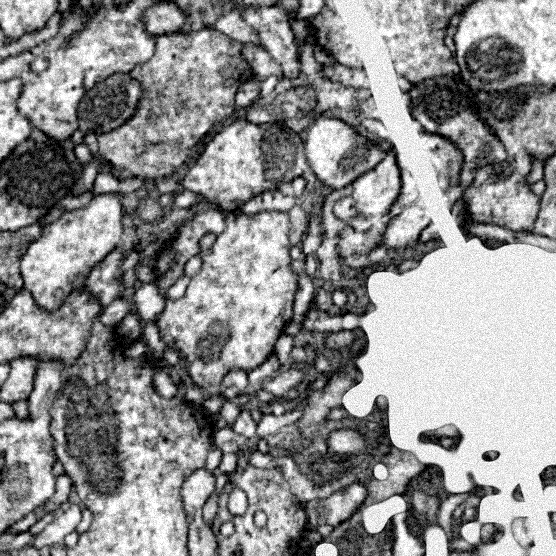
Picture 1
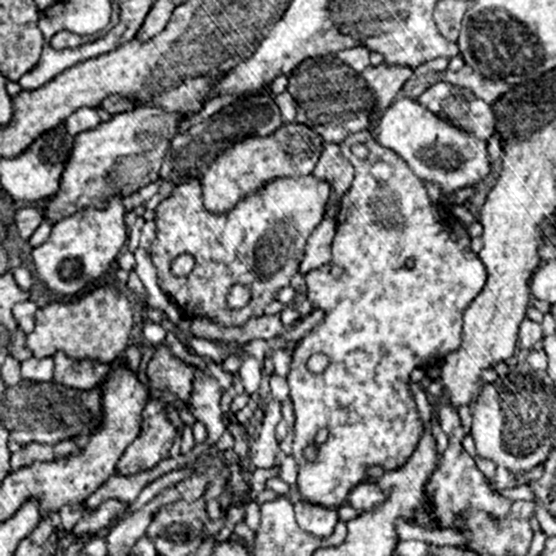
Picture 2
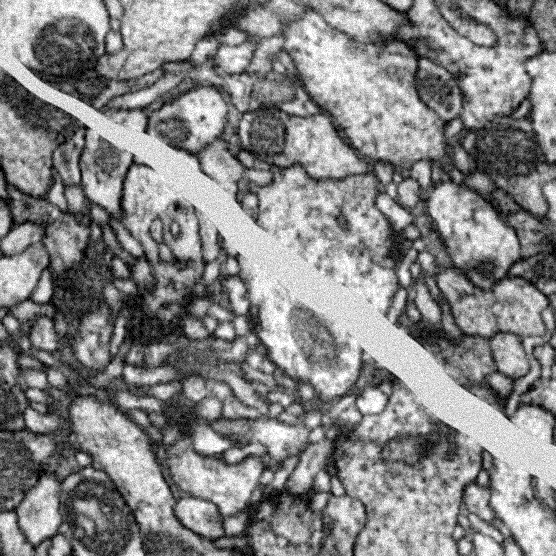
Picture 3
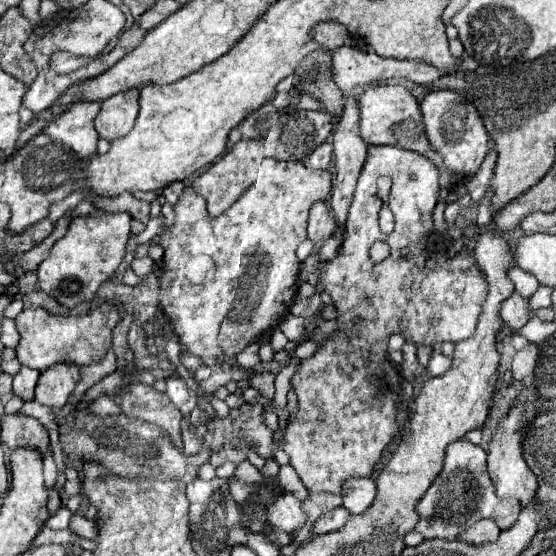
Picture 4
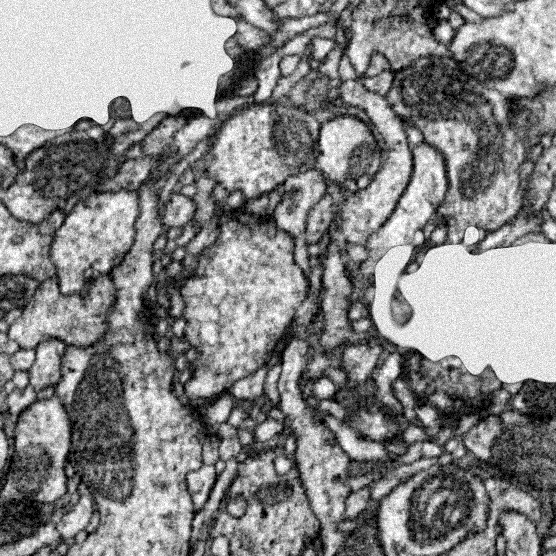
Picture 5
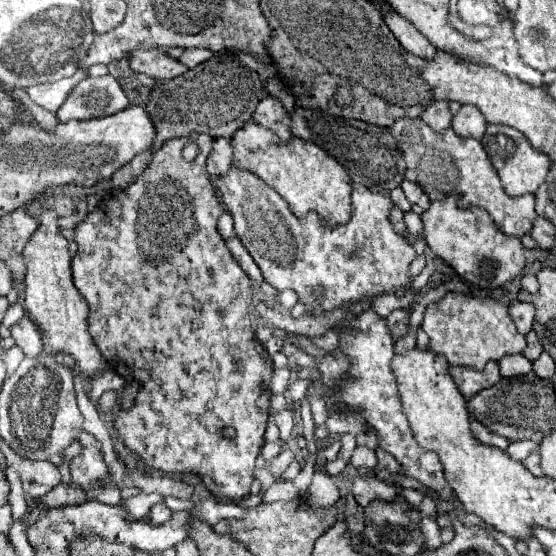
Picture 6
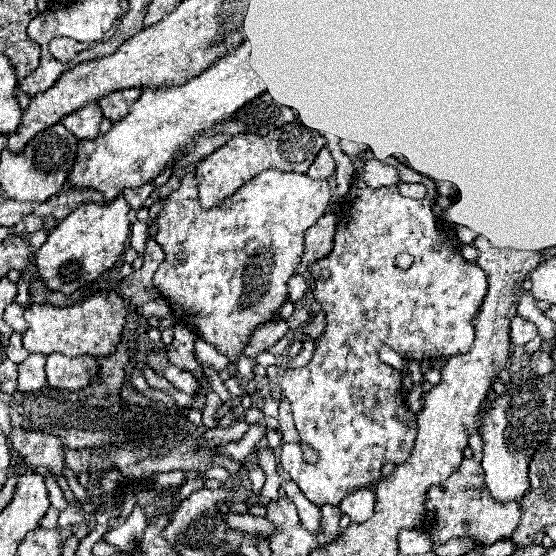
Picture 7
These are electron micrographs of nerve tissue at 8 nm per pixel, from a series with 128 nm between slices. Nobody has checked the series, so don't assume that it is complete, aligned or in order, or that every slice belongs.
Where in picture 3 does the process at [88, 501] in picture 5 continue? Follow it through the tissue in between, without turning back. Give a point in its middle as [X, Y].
[489, 555]

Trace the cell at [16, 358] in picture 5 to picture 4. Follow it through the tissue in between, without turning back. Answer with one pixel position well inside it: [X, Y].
[24, 383]

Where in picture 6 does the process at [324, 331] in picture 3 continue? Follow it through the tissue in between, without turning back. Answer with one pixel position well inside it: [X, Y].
[364, 259]

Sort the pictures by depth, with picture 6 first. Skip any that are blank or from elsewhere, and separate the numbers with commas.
6, 2, 7, 4, 3, 1, 5

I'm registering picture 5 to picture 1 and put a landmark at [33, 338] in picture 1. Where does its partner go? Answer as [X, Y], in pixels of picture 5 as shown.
[60, 326]

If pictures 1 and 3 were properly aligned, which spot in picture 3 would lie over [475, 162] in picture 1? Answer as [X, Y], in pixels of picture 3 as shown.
[75, 161]

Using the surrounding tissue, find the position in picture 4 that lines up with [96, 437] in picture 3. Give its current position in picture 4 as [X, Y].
[454, 413]

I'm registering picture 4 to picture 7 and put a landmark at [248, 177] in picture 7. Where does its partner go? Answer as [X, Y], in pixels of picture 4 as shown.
[245, 189]

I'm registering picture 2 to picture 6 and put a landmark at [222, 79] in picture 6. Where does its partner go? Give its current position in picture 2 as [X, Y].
[333, 79]

